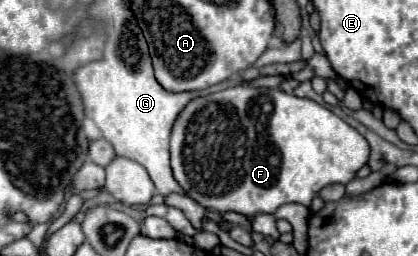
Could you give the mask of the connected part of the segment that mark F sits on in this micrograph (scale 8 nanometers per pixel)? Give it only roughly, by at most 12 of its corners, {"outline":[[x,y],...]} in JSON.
{"outline":[[281,89],[193,99],[171,133],[205,209],[309,207],[367,139]]}

